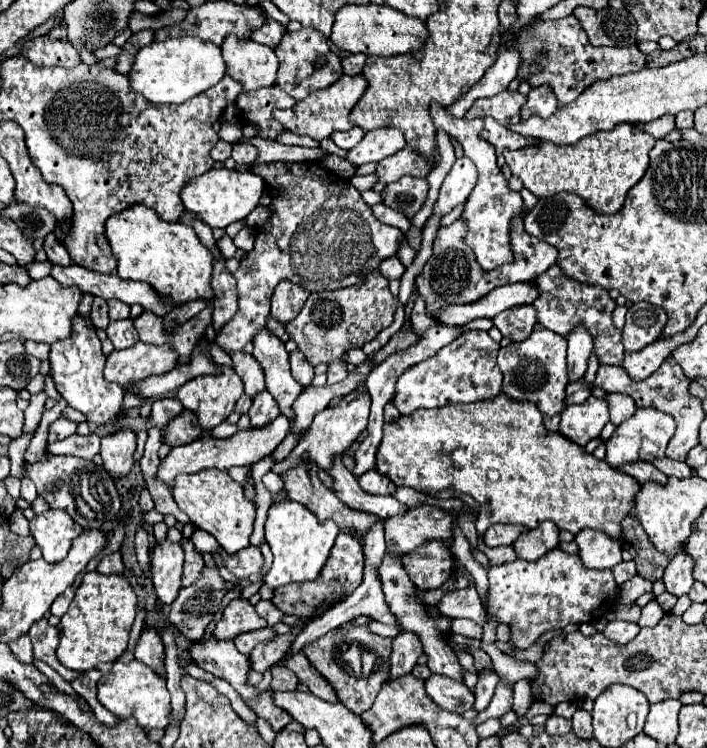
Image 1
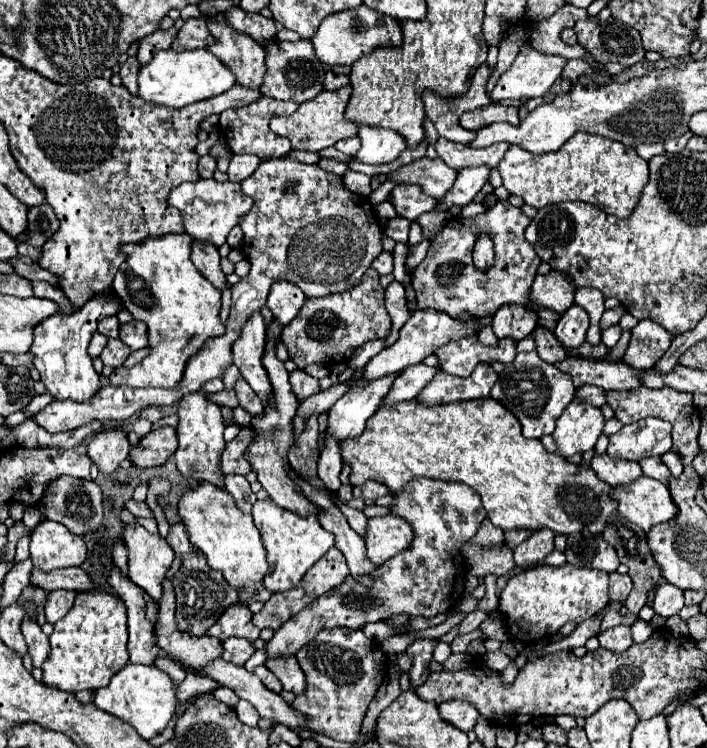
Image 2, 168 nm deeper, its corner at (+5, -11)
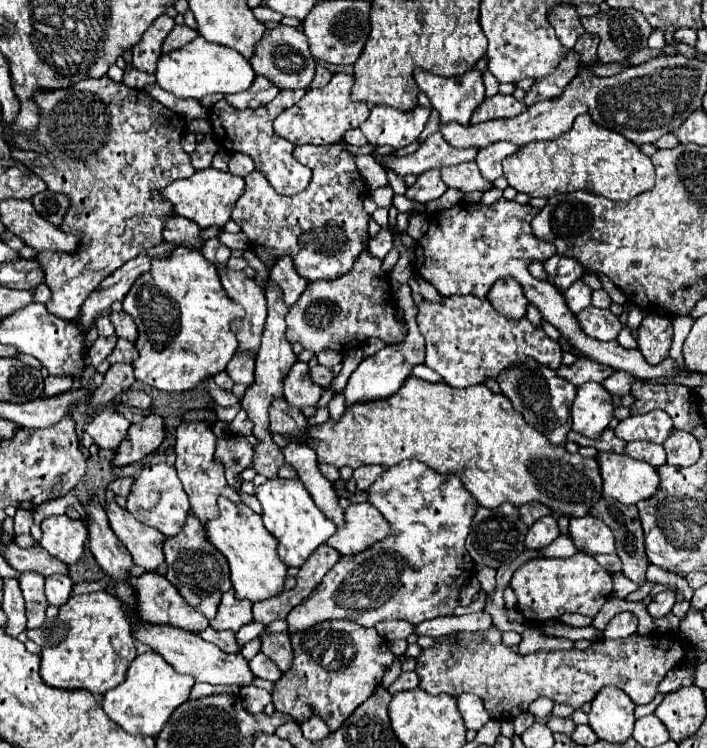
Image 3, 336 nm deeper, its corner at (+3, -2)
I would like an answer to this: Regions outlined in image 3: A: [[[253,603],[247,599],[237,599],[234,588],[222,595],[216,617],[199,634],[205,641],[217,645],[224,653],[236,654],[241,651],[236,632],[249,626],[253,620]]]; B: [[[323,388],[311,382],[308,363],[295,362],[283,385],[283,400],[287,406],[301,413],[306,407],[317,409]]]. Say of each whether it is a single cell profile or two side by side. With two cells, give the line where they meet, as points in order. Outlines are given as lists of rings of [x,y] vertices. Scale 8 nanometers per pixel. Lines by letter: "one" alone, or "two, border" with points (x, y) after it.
A: two, border (208, 626), (218, 630), (231, 629), (235, 632)
B: one

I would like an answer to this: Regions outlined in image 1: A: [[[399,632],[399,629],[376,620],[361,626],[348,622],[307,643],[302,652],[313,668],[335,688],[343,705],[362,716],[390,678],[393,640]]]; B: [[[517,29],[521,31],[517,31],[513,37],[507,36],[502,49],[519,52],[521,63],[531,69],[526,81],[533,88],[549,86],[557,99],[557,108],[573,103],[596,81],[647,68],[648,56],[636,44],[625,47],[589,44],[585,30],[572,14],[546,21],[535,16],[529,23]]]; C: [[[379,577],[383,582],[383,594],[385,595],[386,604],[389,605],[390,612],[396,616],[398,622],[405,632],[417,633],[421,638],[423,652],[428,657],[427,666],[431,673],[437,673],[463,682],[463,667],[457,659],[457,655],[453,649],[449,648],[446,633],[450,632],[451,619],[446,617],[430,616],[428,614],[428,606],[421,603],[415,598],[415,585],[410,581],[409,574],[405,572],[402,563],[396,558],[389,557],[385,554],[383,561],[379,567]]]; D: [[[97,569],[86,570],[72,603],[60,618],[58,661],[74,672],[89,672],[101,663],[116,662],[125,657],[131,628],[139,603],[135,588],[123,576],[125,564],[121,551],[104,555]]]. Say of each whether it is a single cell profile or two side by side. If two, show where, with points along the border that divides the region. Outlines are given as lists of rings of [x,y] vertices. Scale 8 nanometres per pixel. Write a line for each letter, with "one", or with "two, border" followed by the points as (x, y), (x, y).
A: two, border (366, 625), (377, 634), (393, 638)
B: one
C: one
D: two, border (96, 569), (98, 572), (105, 574), (121, 574)

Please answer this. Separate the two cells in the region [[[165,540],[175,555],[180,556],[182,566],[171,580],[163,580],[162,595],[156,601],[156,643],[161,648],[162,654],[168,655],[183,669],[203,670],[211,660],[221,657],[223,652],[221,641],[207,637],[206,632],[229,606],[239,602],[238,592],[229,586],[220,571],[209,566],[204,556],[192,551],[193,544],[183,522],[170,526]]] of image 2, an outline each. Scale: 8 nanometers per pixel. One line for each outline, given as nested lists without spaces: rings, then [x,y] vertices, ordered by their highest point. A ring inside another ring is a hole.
[[[183,522],[170,526],[167,540],[176,556],[180,556],[182,566],[172,576],[172,584],[175,592],[175,620],[179,630],[189,632],[194,636],[205,637],[206,632],[213,626],[223,612],[232,604],[239,602],[238,592],[224,580],[220,571],[214,570],[207,563],[207,559],[192,551],[186,527]]]
[[[164,579],[162,583],[162,595],[156,601],[157,619],[155,622],[156,643],[161,648],[162,654],[168,655],[174,662],[179,663],[183,669],[203,670],[204,666],[211,663],[211,660],[221,657],[221,641],[214,637],[198,637],[189,632],[179,630],[175,620],[175,592],[172,581]]]

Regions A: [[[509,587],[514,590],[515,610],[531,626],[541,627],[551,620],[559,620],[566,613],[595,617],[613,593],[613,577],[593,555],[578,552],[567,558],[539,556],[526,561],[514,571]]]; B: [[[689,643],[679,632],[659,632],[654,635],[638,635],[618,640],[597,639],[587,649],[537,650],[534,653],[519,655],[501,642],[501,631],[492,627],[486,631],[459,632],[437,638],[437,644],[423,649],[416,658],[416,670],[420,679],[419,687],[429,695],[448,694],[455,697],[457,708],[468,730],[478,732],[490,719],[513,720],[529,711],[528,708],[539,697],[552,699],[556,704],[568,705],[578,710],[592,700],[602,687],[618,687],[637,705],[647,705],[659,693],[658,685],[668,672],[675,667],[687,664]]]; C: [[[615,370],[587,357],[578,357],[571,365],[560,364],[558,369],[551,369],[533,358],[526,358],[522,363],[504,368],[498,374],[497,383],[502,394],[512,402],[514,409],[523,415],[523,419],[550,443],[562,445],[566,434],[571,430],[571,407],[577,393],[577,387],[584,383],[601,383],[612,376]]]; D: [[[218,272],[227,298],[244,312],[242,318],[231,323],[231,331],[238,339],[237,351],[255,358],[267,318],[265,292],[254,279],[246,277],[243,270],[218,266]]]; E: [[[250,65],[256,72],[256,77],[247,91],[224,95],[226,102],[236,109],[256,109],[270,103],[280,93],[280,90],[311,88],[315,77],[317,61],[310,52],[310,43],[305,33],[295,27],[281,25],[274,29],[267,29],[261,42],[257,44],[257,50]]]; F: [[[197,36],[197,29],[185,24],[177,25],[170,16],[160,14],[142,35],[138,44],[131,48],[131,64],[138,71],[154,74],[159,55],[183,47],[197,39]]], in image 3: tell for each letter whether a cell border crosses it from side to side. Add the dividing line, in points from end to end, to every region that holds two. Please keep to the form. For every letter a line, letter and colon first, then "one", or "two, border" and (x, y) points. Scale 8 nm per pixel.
A: one
B: two, border (455, 697), (463, 692), (475, 694), (482, 701), (483, 707), (491, 718)
C: two, border (555, 370), (559, 376), (576, 387)
D: one
E: two, border (256, 76), (265, 76), (280, 89)
F: two, border (175, 24), (163, 39), (161, 49), (164, 52)

